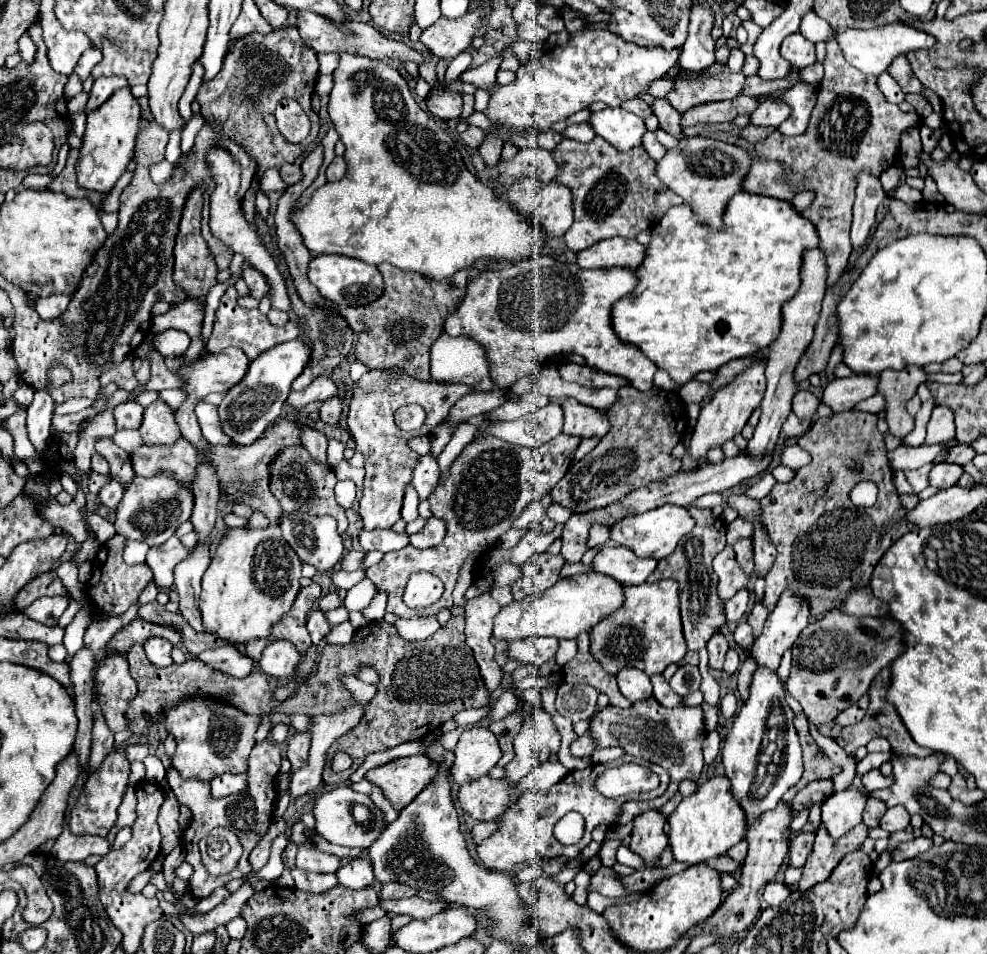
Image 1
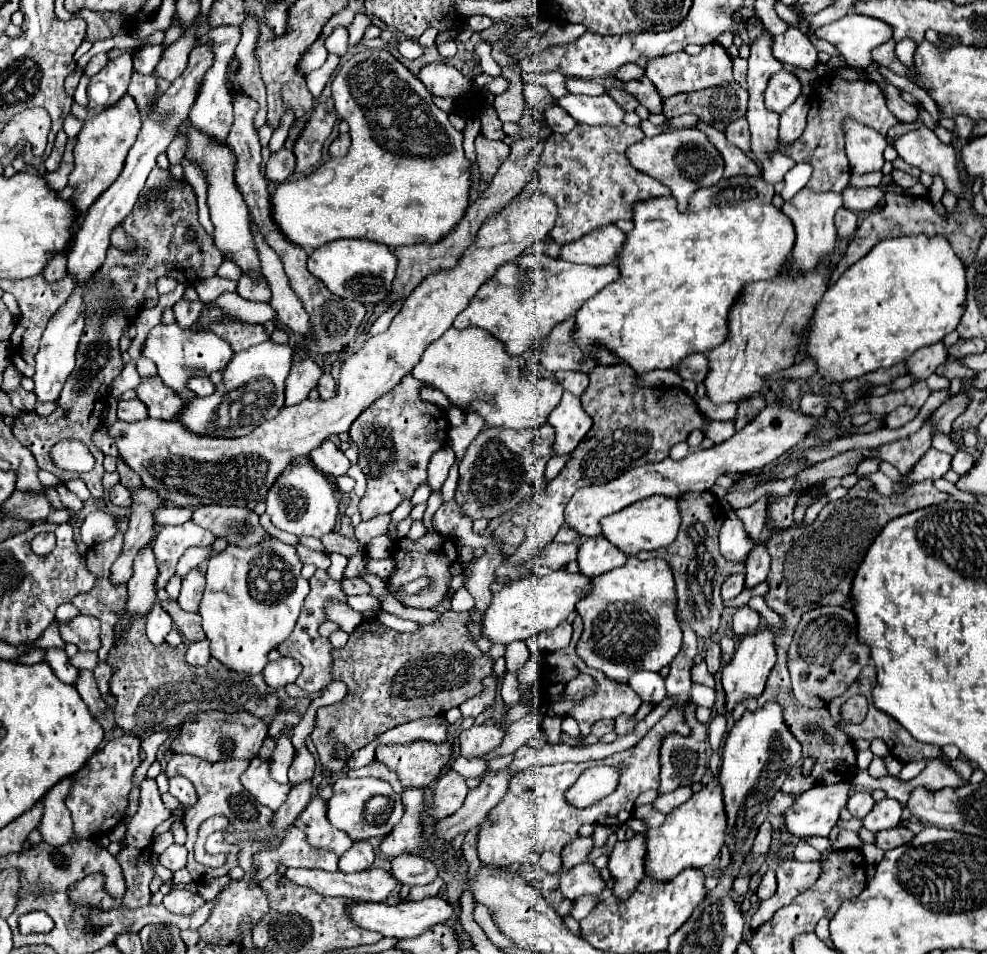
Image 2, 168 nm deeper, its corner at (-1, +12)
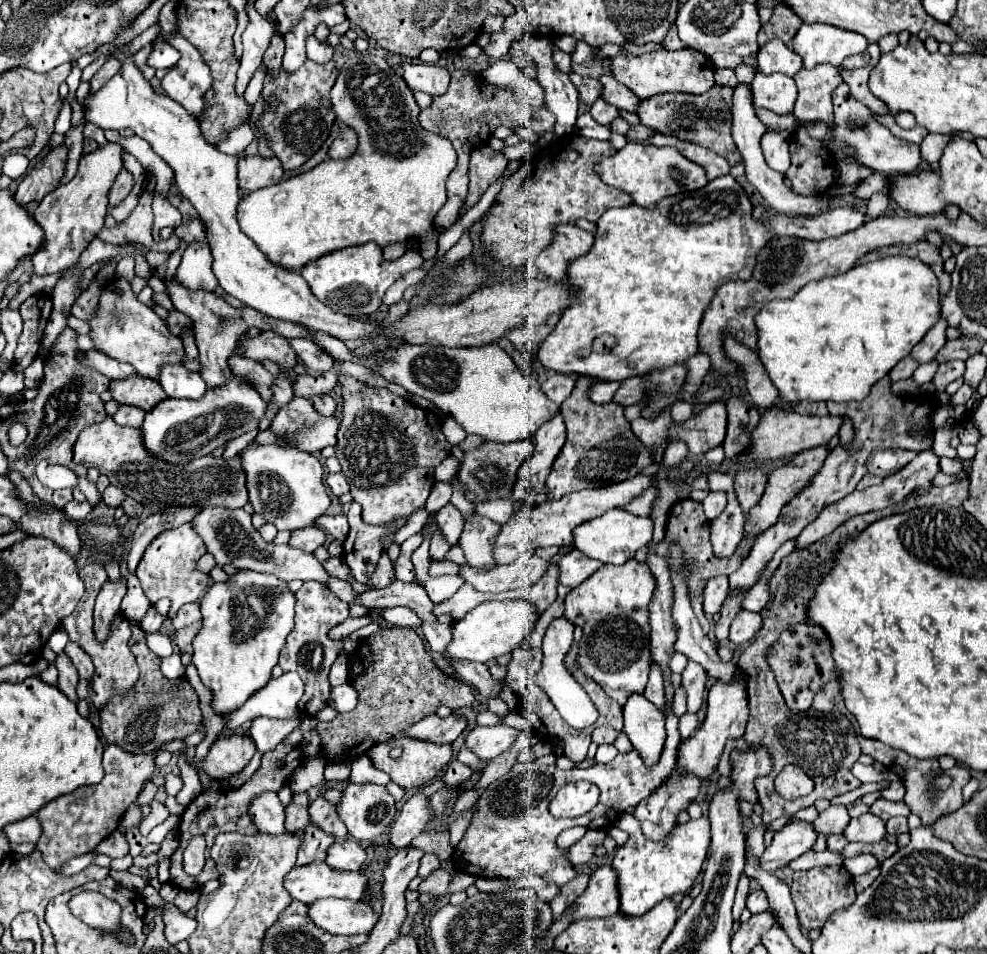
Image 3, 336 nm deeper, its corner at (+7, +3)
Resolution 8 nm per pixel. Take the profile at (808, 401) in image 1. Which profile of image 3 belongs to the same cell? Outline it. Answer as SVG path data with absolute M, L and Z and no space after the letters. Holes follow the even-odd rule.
M726 340L726 354L730 354L730 360L738 360L738 364L742 364L750 398L758 408L766 410L780 400L778 388L772 384L766 368L754 352L736 340Z

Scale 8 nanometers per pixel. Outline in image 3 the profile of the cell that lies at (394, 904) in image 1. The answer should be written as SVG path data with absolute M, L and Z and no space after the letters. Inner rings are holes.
M308 864L292 868L284 878L286 892L304 904L322 898L362 900L368 890L368 878L362 872L334 872L326 864Z

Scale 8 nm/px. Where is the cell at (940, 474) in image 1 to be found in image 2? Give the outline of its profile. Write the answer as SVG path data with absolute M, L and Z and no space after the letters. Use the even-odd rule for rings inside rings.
M928 449L926 455L922 455L922 459L914 465L910 475L908 477L902 475L900 483L908 485L908 483L920 483L920 481L926 481L926 479L932 479L932 481L940 479L950 469L950 461L952 461L952 457L948 453Z

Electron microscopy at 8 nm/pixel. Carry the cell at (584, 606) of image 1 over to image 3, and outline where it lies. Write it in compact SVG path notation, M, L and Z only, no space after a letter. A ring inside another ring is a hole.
M504 600L504 602L484 602L470 610L460 622L454 624L454 638L448 646L452 658L490 662L506 652L518 648L536 628L538 608L528 600Z

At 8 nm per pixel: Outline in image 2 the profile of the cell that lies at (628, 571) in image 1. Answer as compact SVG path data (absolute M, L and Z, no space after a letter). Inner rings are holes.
M602 535L590 537L580 545L578 551L578 569L586 577L602 575L614 567L622 567L626 563L626 555L618 551L610 541L606 541Z

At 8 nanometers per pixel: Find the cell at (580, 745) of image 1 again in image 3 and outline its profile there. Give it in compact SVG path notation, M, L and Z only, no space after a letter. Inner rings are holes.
M600 726L600 728L596 728L596 730L592 732L592 742L594 742L594 744L612 744L612 742L616 740L616 736L618 736L618 732L616 732L614 728L610 728L610 726Z

